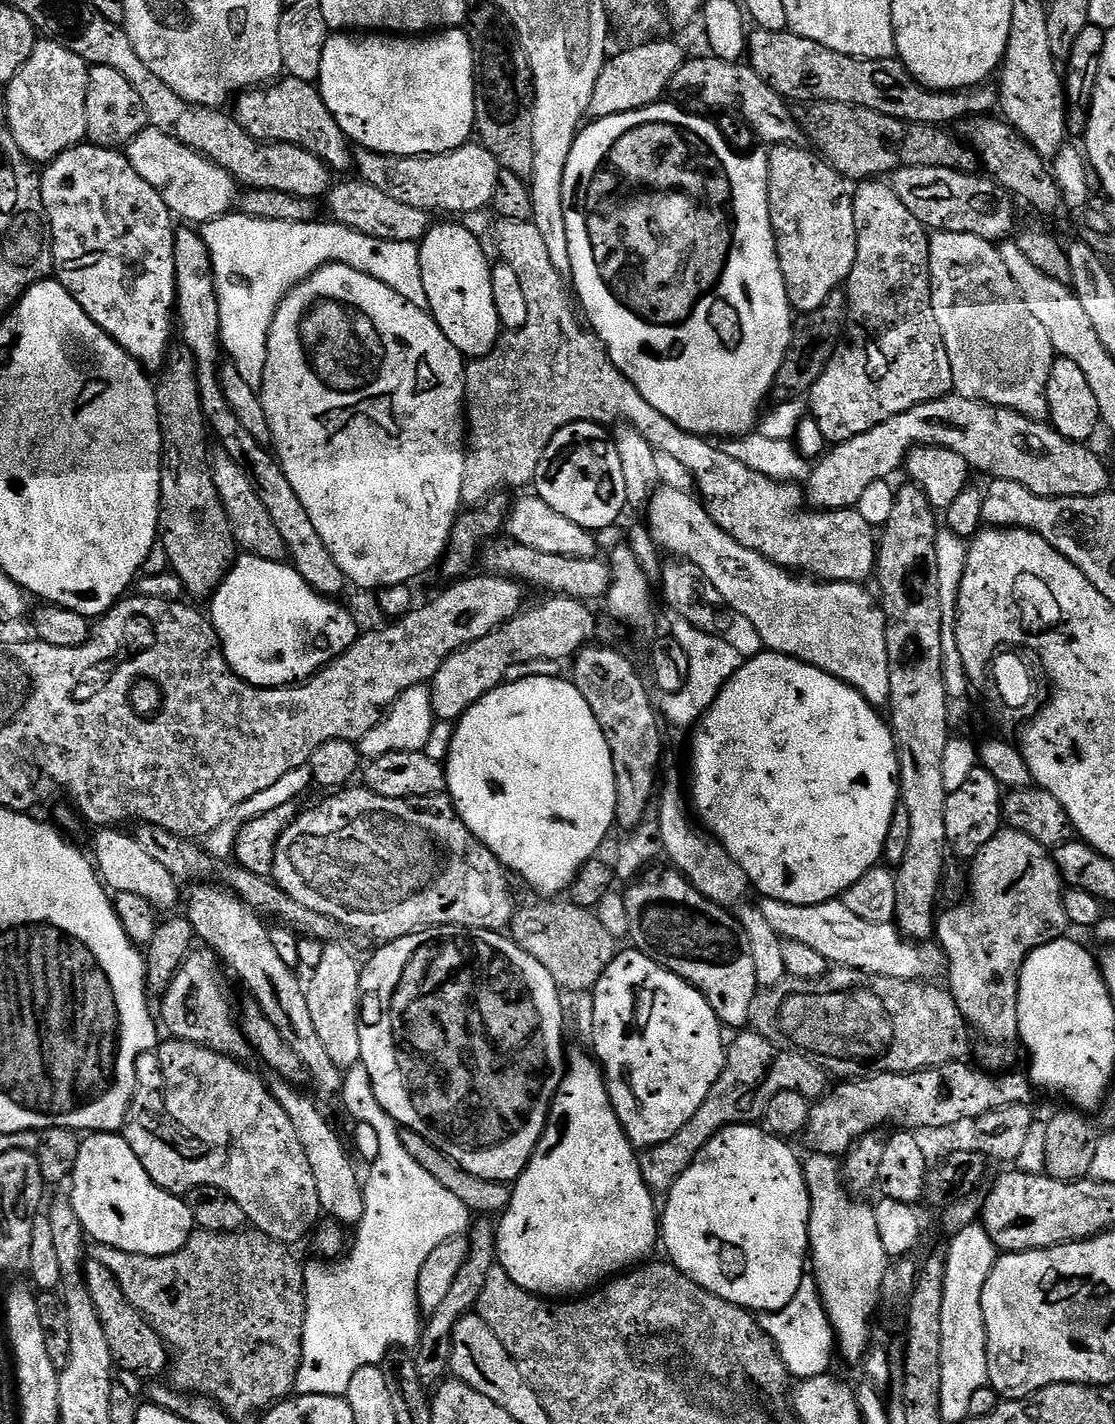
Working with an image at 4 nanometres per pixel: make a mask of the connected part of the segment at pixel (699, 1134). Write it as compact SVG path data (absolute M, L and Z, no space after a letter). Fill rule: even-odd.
M754 1030L739 1033L736 1041L729 1043L724 1058L724 1069L718 1074L718 1082L710 1086L710 1094L706 1094L706 1102L694 1110L694 1118L674 1134L674 1138L666 1138L666 1142L655 1144L652 1148L643 1149L639 1153L640 1173L646 1186L653 1194L666 1194L686 1174L686 1170L698 1158L698 1154L723 1128L731 1124L756 1124L763 1121L766 1106L770 1106L770 1098L782 1090L794 1090L805 1096L809 1102L815 1102L829 1091L830 1076L815 1059L803 1052L793 1052L781 1045L771 1044Z

